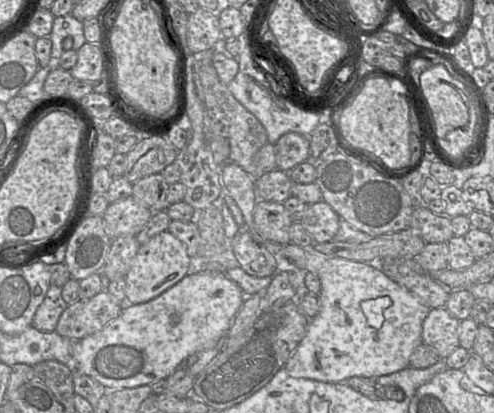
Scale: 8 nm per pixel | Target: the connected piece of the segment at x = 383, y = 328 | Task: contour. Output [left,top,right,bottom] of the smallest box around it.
[221,162,431,383]

